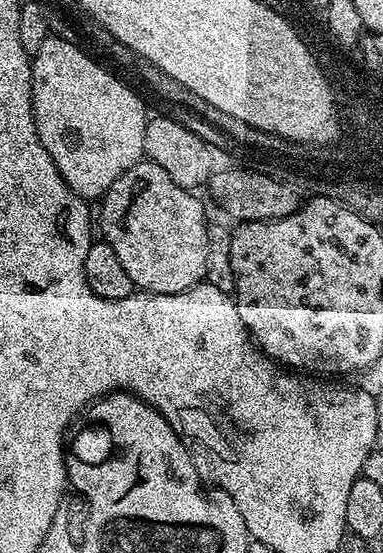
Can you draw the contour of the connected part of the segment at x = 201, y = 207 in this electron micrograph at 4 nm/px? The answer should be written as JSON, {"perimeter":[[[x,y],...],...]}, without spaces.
{"perimeter":[[[142,159],[138,165],[131,167],[100,198],[101,233],[100,236],[115,251],[119,264],[127,275],[131,275],[131,283],[138,290],[147,293],[182,293],[193,289],[205,281],[207,271],[207,231],[209,225],[205,221],[205,205],[197,198],[196,192],[179,187],[159,163]]]}

